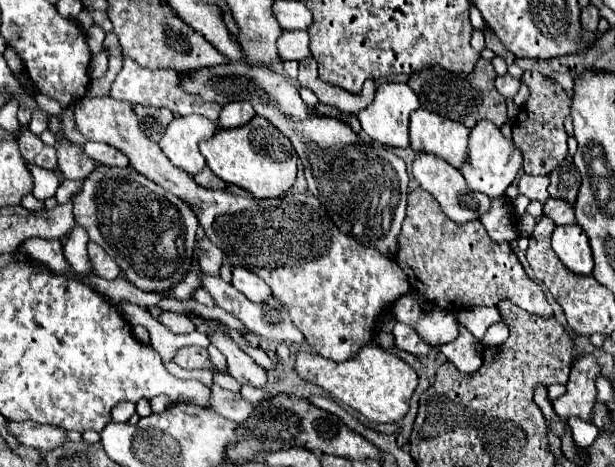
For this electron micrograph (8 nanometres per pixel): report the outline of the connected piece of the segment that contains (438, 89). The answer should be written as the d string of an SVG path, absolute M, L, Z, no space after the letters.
M481 58L475 64L475 70L471 74L455 74L435 66L435 68L427 68L417 74L411 74L407 84L411 86L411 90L415 90L425 110L433 110L445 118L457 120L465 124L467 128L473 128L479 120L491 120L495 126L503 126L507 122L507 108L505 108L505 98L493 86L495 78L497 74L491 62Z

